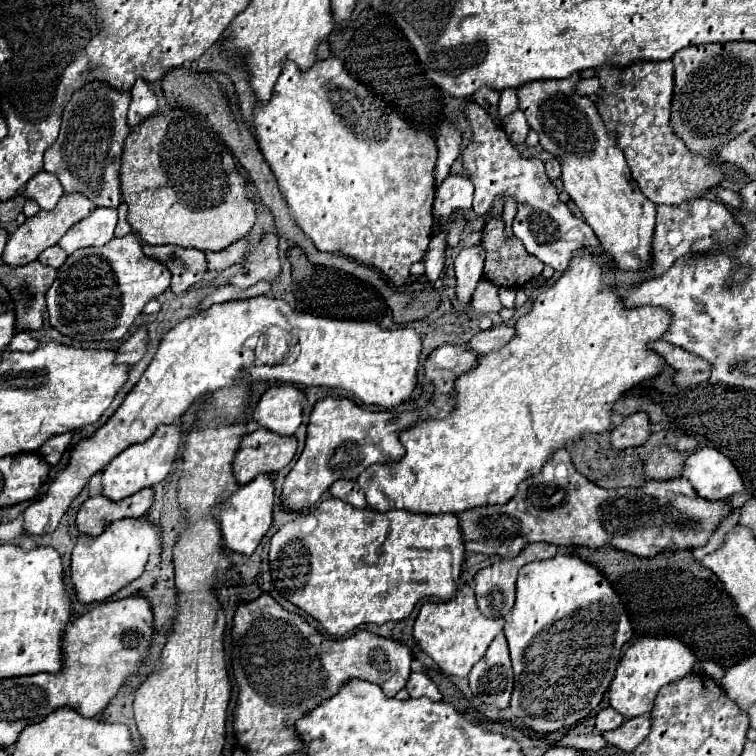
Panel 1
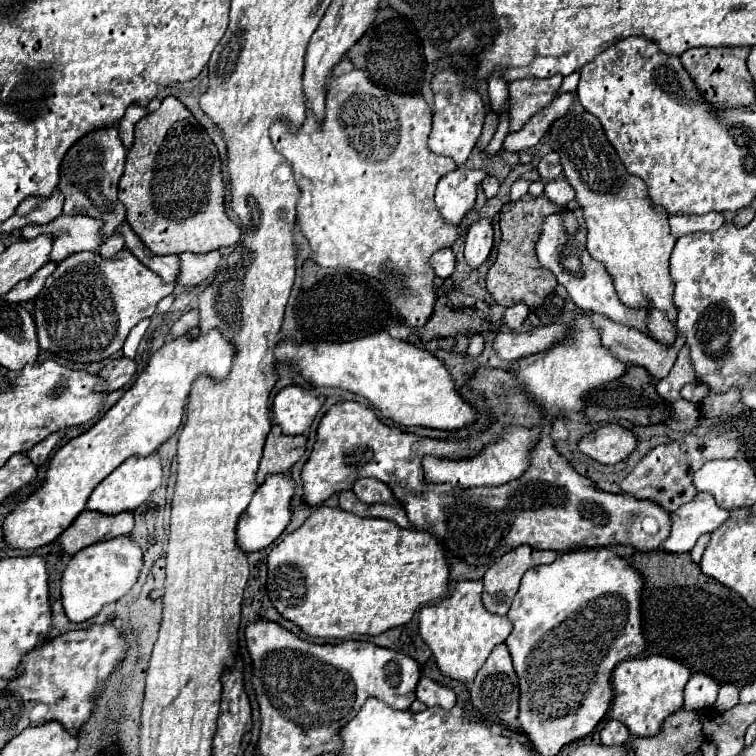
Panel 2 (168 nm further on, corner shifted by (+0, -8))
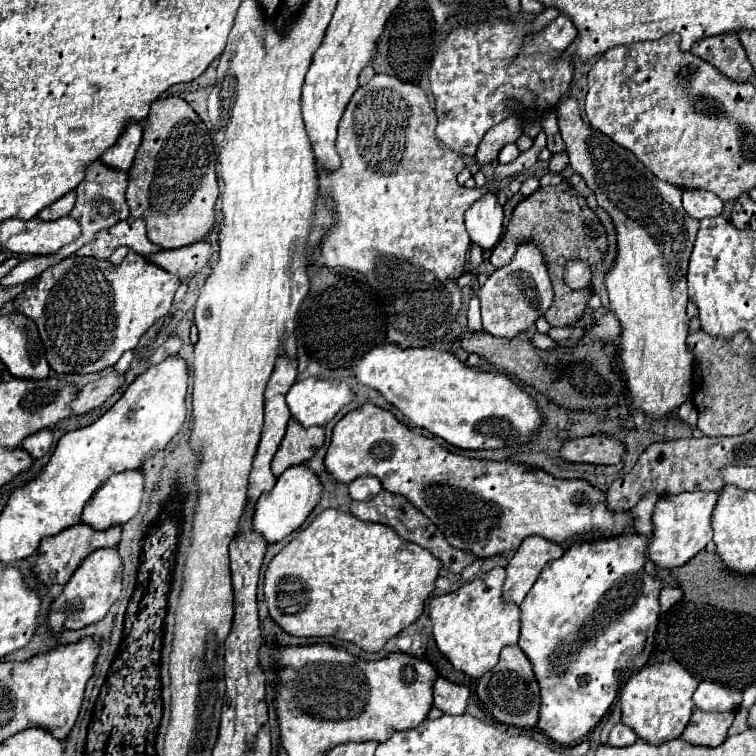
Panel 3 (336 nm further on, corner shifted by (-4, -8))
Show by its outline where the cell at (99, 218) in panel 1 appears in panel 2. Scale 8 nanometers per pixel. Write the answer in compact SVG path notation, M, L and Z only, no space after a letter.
M58 216L58 220L50 222L48 226L34 226L28 224L22 228L22 236L24 238L34 238L38 234L54 234L56 236L56 244L54 244L54 252L52 252L52 260L62 262L72 254L90 250L96 252L104 240L104 232L102 232L104 222L98 218L90 218L90 216Z

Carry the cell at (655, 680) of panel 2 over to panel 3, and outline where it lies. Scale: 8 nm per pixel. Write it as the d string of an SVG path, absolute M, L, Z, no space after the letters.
M676 662L654 664L634 672L620 692L622 722L630 726L638 738L650 744L662 744L674 738L680 738L694 710L692 694L698 688L698 682Z

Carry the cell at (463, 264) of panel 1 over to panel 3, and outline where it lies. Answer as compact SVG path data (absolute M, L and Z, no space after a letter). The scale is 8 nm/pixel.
M494 192L484 194L480 200L472 204L472 208L466 210L468 234L484 250L494 248L494 244L500 240L502 220L504 220L504 212Z

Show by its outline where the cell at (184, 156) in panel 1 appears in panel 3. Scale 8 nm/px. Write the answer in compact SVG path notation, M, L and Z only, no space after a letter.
M180 96L154 100L150 106L150 114L144 122L142 144L128 172L128 190L126 190L130 216L142 218L146 222L146 234L152 240L152 244L160 246L162 250L172 250L204 240L204 236L212 230L214 206L218 200L218 182L214 166L216 166L216 152L212 146L210 132L206 130L198 114L192 110L192 106L184 102Z

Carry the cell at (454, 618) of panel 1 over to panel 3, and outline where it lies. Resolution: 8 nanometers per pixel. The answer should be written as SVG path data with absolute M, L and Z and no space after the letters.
M494 568L482 578L476 578L456 592L432 596L430 618L434 622L434 640L440 652L452 662L456 670L472 678L480 678L498 664L500 650L516 644L520 634L520 610L514 602L502 598L502 584L506 580L504 568Z

